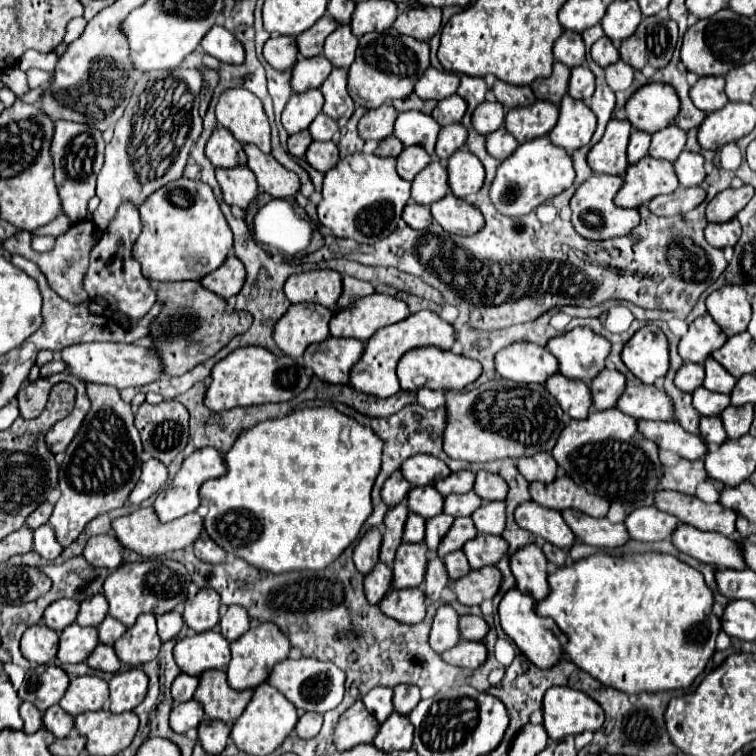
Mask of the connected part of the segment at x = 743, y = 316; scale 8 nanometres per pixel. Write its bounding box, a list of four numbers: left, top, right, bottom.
[707,285,751,337]

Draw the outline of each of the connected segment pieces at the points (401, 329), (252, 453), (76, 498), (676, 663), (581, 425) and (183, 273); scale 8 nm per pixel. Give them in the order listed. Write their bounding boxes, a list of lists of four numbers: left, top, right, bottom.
[[349,309,455,397],[199,407,383,573],[49,383,143,547],[537,553,721,693],[553,407,661,503],[133,177,233,281]]

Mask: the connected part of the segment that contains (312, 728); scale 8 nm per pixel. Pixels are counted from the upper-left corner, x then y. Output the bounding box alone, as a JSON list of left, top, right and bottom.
[295,713,323,739]

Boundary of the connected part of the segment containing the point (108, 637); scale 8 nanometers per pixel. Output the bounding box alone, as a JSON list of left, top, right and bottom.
[97,615,127,645]

